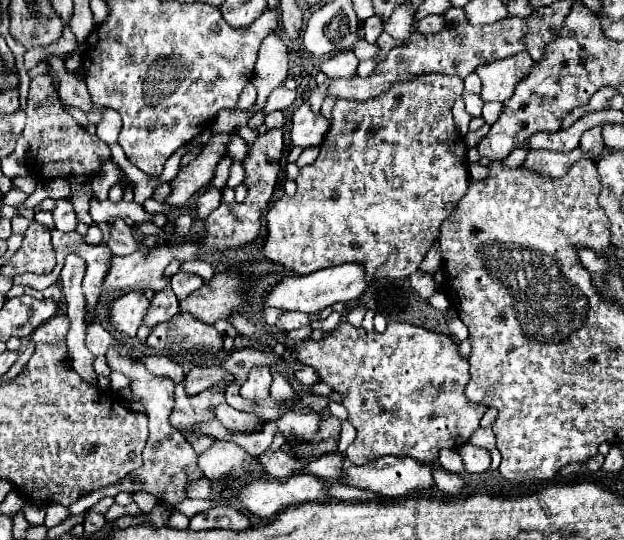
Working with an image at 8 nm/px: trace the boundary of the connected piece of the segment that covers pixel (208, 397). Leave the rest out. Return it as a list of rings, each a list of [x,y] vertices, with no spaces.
[[[222,381],[216,387],[202,391],[200,395],[186,395],[184,387],[178,385],[174,389],[176,393],[176,403],[170,415],[170,423],[176,429],[186,429],[194,423],[202,423],[208,419],[214,419],[214,407],[218,403],[224,403],[224,393],[230,383]]]

